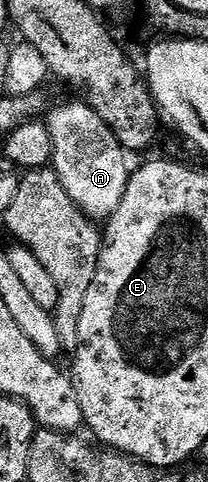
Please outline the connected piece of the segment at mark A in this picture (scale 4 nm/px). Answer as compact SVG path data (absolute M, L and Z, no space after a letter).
M78 101L63 102L46 111L51 162L65 192L69 192L69 200L73 200L73 204L77 204L81 213L92 222L103 224L117 212L117 204L121 204L121 196L125 196L127 182L131 179L132 167L127 166L128 151L123 149L109 124L105 124L86 101Z

